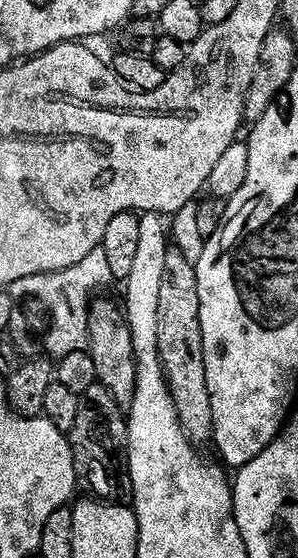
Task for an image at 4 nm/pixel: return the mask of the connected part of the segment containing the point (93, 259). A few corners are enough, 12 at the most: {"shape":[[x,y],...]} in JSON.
{"shape":[[104,257],[20,279],[50,312],[44,349],[61,359],[91,344],[90,289]]}

